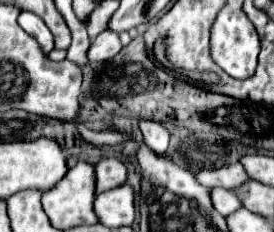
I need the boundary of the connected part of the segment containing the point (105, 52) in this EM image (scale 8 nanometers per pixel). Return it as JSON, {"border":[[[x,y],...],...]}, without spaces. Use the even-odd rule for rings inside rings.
{"border":[[[104,30],[98,38],[94,38],[94,42],[88,50],[88,58],[90,58],[90,62],[112,60],[122,48],[124,46],[120,42],[120,34],[114,30]]]}

